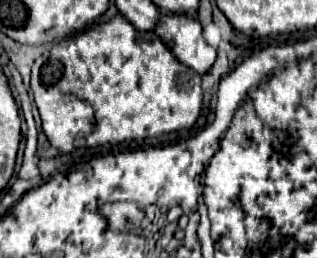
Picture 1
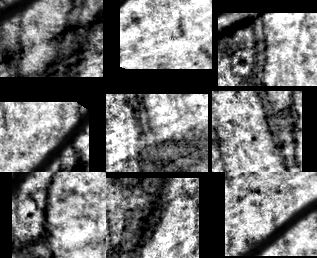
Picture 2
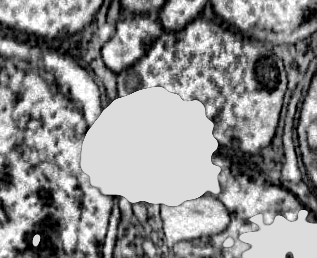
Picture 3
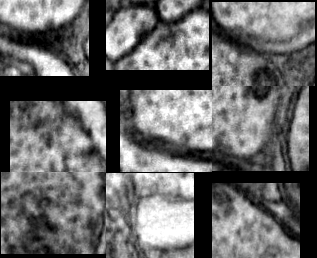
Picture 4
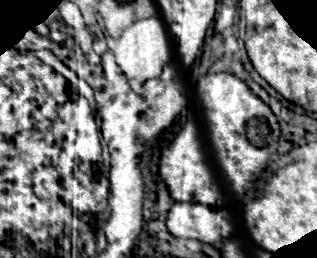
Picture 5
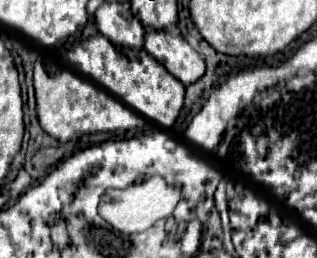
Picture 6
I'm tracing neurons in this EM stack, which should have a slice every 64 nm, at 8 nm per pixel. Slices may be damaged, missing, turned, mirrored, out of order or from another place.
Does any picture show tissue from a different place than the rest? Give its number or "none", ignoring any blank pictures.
2

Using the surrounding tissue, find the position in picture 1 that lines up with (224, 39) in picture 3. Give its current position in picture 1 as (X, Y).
(92, 39)

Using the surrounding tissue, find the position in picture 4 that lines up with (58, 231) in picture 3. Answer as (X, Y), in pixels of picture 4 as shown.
(53, 231)

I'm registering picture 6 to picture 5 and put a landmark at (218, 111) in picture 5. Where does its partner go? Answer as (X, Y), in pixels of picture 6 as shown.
(71, 101)

